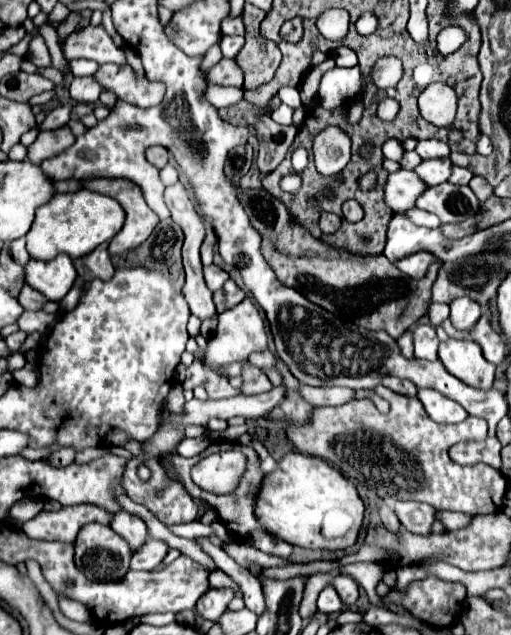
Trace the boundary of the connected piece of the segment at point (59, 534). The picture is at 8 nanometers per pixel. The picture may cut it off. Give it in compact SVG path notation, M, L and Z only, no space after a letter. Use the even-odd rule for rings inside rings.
M78 504L78 506L64 506L58 512L42 510L36 518L22 524L22 530L30 538L38 540L60 540L60 542L74 542L78 530L84 524L100 522L108 524L112 518L110 512L92 504Z

